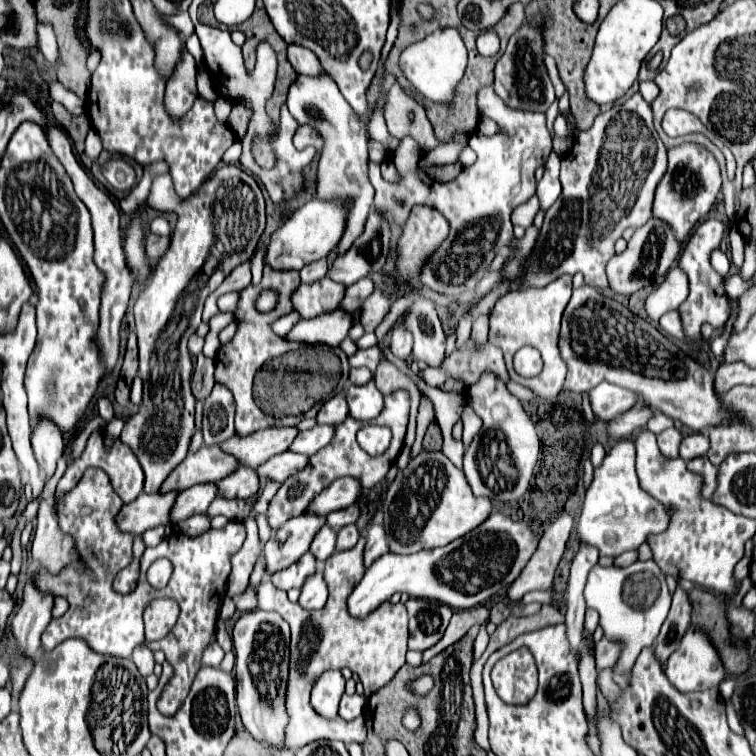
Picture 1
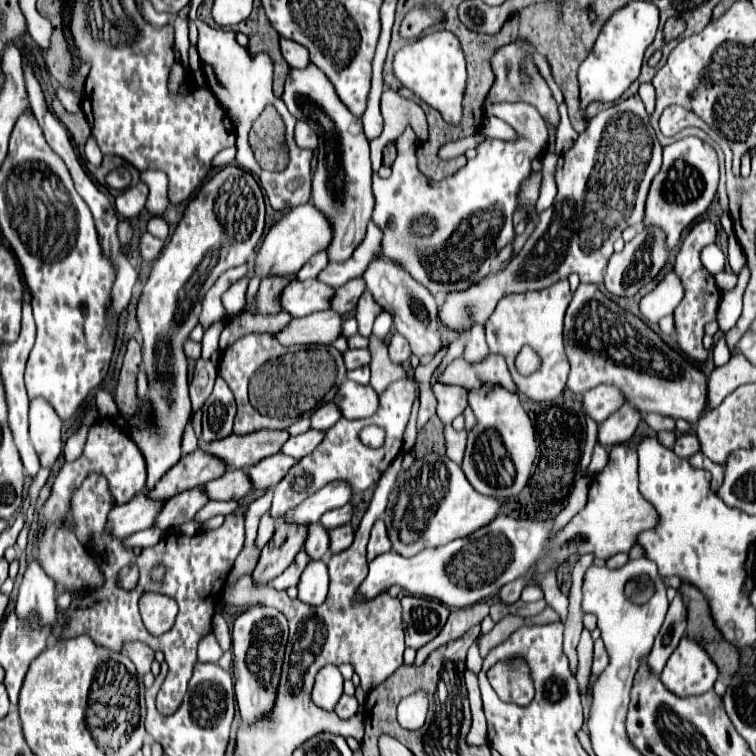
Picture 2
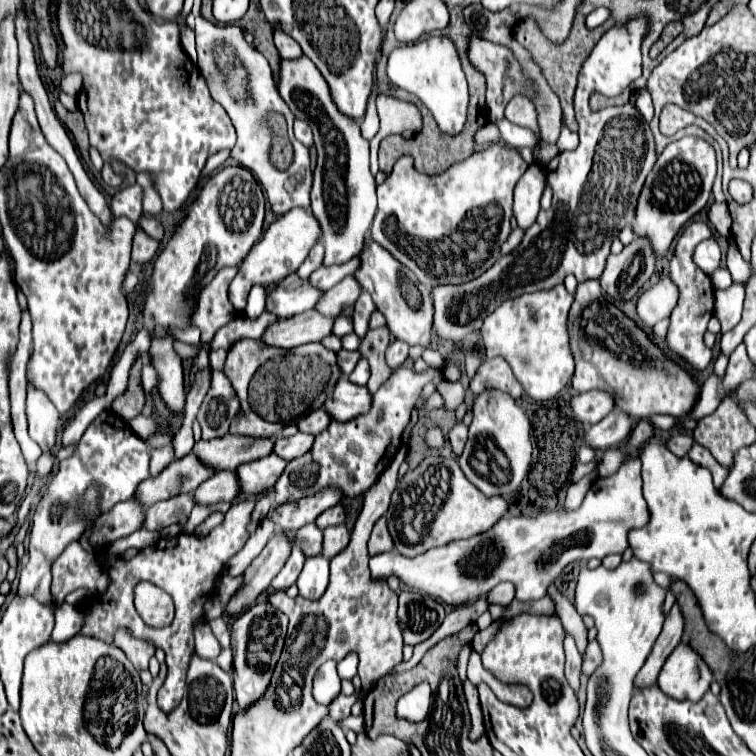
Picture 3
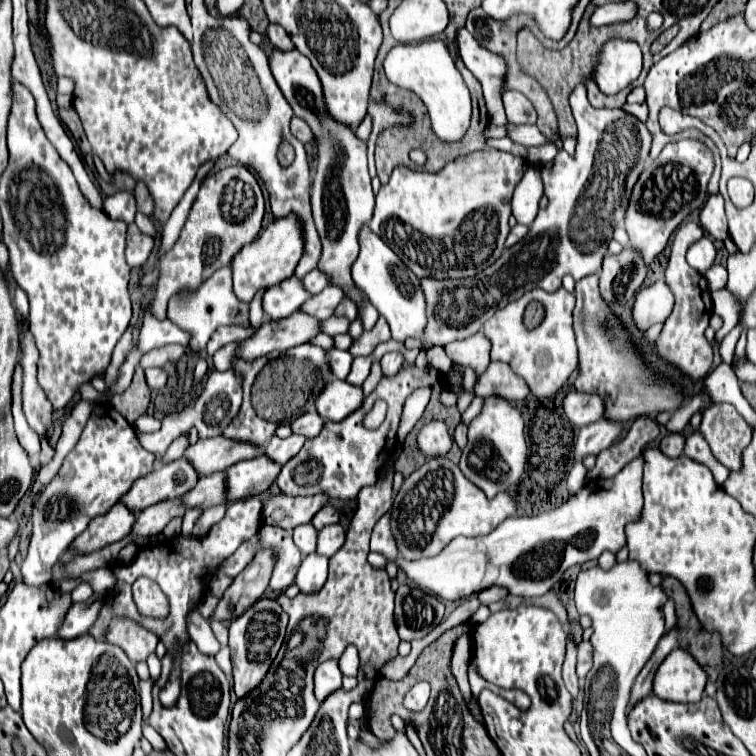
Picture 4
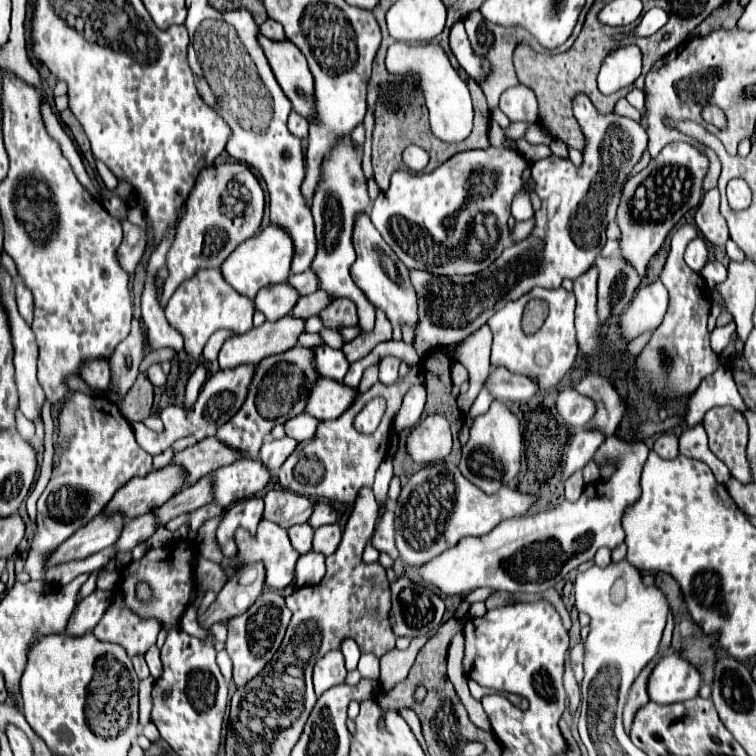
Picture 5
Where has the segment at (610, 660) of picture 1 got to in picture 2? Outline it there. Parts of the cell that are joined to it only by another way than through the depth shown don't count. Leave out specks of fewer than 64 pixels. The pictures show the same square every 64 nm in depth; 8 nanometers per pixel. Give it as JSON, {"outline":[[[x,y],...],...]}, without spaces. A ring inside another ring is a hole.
{"outline":[[[598,638],[594,642],[594,662],[592,662],[594,676],[600,676],[600,670],[604,670],[604,666],[608,666],[608,652],[604,650],[604,642],[600,642]]]}

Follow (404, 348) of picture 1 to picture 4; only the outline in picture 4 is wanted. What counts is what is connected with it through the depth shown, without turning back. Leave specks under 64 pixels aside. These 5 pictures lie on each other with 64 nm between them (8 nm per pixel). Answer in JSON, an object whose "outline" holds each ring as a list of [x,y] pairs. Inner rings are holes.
{"outline":[[[386,352],[380,362],[382,362],[382,372],[384,372],[384,376],[394,376],[394,374],[402,368],[404,356],[402,356],[400,352]]]}

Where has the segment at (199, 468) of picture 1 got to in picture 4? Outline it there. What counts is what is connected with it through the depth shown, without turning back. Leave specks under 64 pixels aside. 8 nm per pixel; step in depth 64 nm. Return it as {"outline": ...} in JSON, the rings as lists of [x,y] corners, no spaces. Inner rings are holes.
{"outline":[[[180,458],[158,466],[144,478],[138,478],[122,502],[138,514],[156,502],[184,496],[192,486],[196,486],[198,478],[200,476],[192,470],[192,464],[186,458]]]}

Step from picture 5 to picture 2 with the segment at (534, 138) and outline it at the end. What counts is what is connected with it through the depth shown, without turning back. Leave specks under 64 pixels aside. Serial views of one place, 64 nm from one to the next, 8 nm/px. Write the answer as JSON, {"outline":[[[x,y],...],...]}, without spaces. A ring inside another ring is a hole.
{"outline":[[[486,116],[484,118],[480,132],[484,136],[488,136],[488,138],[500,138],[500,140],[512,140],[512,138],[516,138],[514,130],[506,122],[502,122],[502,120],[494,118],[494,116]]]}

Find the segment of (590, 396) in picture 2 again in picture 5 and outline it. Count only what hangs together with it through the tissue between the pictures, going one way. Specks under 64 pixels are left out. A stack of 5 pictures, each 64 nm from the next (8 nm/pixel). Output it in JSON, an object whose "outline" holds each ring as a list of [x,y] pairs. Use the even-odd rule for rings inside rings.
{"outline":[[[574,388],[562,390],[556,406],[564,422],[572,428],[584,428],[592,420],[592,414],[596,414],[596,404],[592,404],[592,398],[576,392]]]}

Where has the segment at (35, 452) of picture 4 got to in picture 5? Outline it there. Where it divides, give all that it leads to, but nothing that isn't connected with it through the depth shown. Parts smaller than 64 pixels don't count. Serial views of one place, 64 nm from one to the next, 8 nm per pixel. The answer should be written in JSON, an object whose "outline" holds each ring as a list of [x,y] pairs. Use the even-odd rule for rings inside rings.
{"outline":[[[16,408],[16,428],[18,428],[20,436],[36,448],[36,442],[34,442],[34,424],[32,424],[30,420],[26,420],[26,418],[20,414],[18,408]]]}

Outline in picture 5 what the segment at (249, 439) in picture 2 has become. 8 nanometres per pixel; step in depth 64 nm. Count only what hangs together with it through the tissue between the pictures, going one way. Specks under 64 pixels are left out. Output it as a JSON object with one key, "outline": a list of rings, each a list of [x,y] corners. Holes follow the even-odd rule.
{"outline":[[[212,436],[178,452],[172,462],[180,464],[186,470],[188,486],[190,486],[200,478],[212,474],[212,470],[218,470],[220,466],[228,466],[236,462],[240,456],[244,456],[240,454],[240,450],[232,450],[230,446],[224,446],[224,442]]]}

